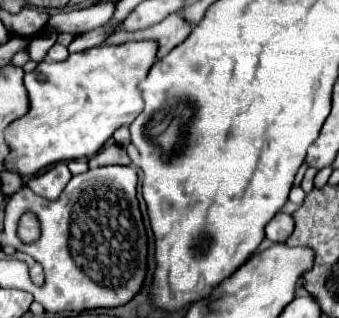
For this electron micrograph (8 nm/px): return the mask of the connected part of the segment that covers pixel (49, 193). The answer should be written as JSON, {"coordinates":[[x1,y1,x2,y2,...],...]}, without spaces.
{"coordinates":[[64,162,52,166,50,170,46,170,40,176,34,176,28,186,32,192,36,192,38,196,46,198,46,200,56,200,60,196,60,192,64,190,64,186,68,184,68,180,72,178,68,166]]}

